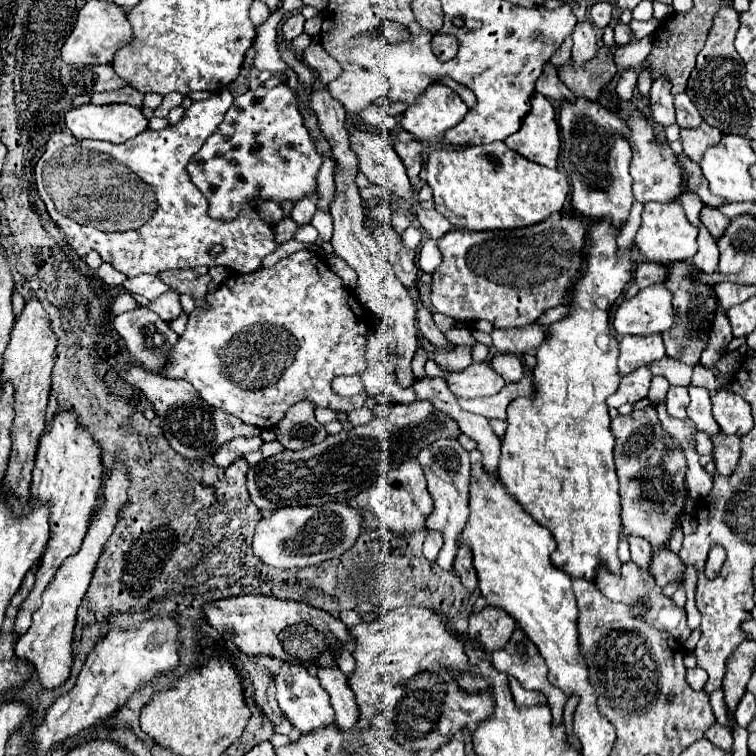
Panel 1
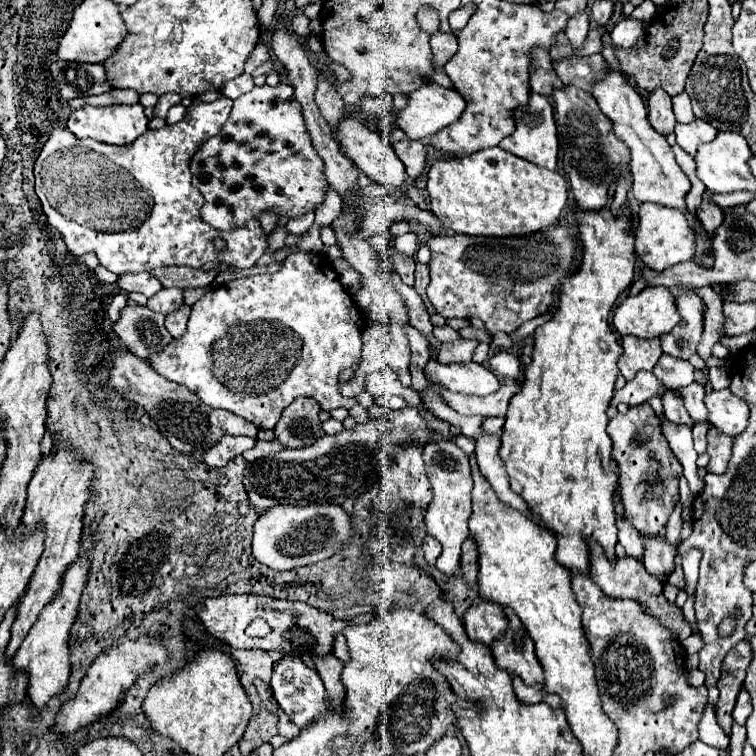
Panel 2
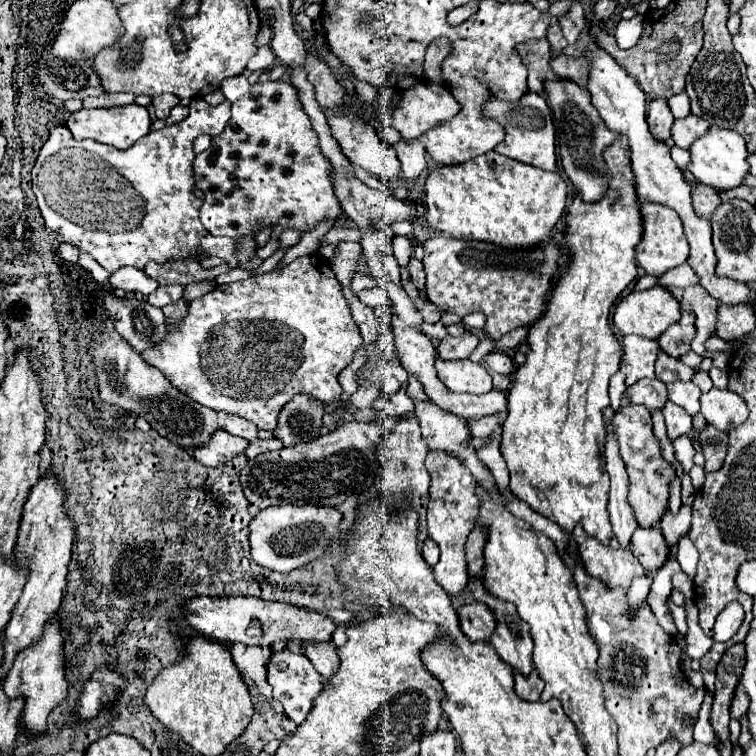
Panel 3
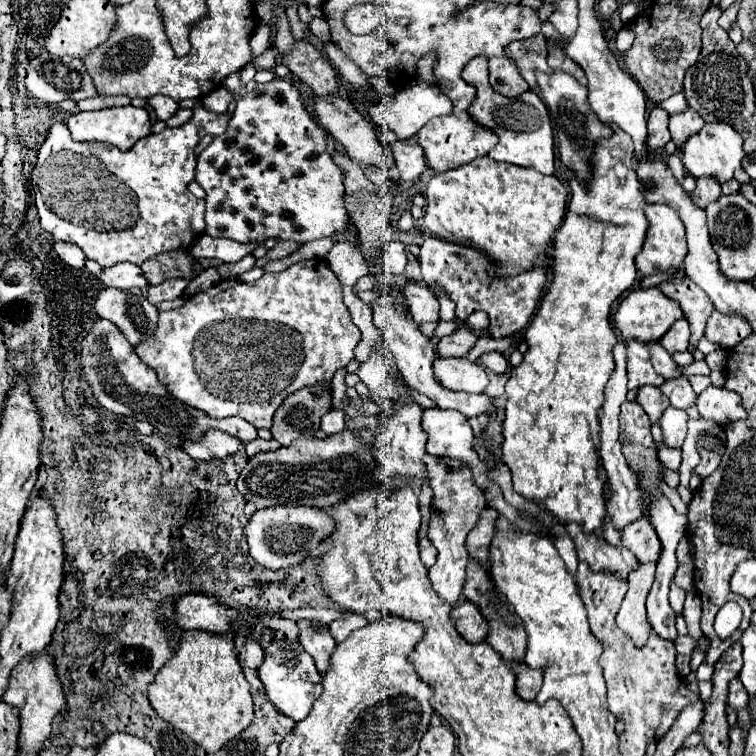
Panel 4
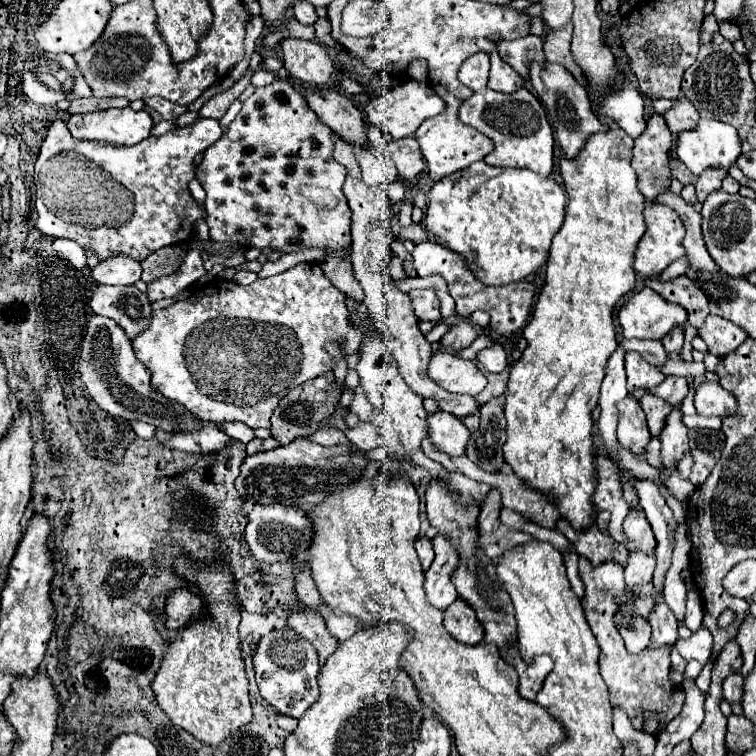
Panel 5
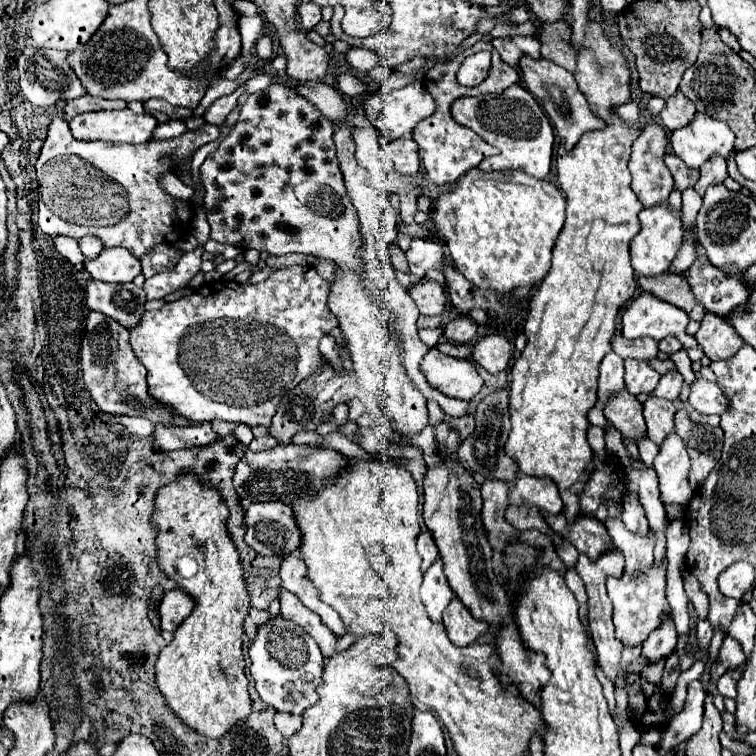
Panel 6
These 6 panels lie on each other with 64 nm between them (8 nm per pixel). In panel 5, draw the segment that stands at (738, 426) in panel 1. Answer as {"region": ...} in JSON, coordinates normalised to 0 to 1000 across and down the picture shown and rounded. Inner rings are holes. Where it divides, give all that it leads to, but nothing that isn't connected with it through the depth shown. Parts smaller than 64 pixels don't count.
{"region":[[[929,505],[918,519],[918,537],[929,550],[966,550],[974,545],[974,526],[947,505]]]}

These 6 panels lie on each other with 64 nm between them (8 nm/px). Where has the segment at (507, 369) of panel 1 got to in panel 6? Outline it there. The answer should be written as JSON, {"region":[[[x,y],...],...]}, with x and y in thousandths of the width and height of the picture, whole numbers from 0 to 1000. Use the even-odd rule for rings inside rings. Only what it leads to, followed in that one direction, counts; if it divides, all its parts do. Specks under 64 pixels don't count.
{"region":[[[638,444],[624,455],[624,476],[648,495],[669,489],[677,474],[677,455],[667,444]]]}

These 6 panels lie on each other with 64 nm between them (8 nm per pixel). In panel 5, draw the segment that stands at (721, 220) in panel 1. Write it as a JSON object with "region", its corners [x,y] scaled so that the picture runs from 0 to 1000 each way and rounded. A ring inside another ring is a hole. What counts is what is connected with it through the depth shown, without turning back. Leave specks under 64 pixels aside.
{"region":[[[934,222],[926,230],[923,241],[921,241],[921,259],[923,259],[923,265],[929,267],[939,254],[944,254],[947,249],[952,249],[958,233],[960,233],[958,222]]]}

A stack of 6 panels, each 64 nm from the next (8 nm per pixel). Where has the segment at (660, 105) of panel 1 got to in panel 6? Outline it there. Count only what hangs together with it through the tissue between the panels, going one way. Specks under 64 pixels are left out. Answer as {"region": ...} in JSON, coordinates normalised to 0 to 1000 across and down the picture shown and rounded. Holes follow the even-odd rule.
{"region":[[[857,164],[849,172],[847,183],[836,190],[836,206],[833,206],[833,214],[831,214],[831,225],[836,230],[836,251],[844,259],[844,265],[852,270],[852,275],[862,275],[868,270],[881,267],[889,249],[892,249],[889,230],[884,228],[884,222],[878,217],[881,190],[884,190],[881,175],[870,164]]]}

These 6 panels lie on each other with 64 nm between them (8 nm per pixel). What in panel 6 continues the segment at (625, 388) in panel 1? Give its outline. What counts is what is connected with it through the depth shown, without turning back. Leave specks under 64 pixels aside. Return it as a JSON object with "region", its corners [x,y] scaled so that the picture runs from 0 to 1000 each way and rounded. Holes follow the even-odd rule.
{"region":[[[862,524],[852,532],[852,553],[857,566],[854,574],[868,590],[876,590],[876,585],[889,574],[892,545],[894,545],[894,534],[886,529]]]}

